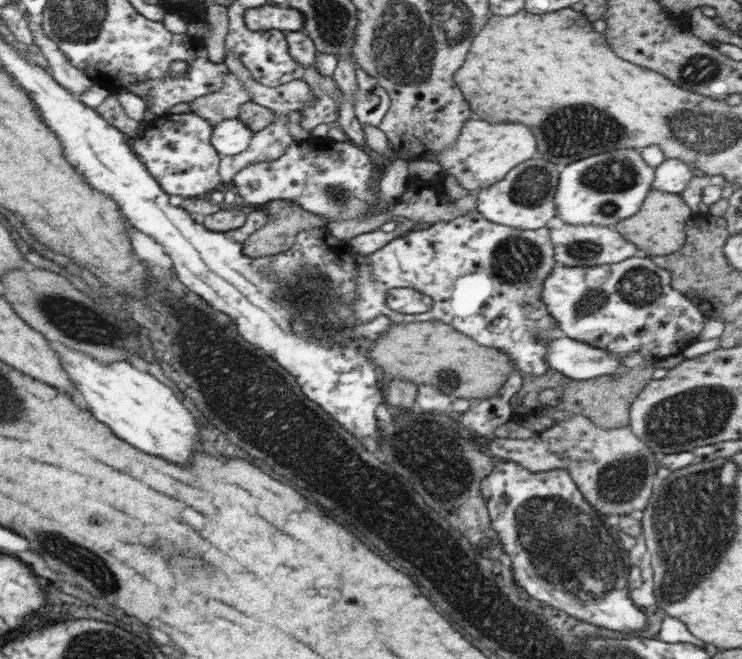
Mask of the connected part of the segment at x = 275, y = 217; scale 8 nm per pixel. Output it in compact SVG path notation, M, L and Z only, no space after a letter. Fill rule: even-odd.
M273 200L265 204L268 222L248 236L241 251L252 258L284 253L297 241L300 231L326 226L322 216L302 209L287 200Z

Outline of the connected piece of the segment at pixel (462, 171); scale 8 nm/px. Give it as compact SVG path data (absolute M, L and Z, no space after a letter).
M477 117L469 118L461 129L457 142L446 146L438 156L438 164L447 176L454 176L466 190L478 189L500 182L515 166L530 160L536 152L536 138L524 124L494 124Z

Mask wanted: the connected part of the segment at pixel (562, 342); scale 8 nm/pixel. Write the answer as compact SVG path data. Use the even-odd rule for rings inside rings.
M568 337L552 340L548 344L546 361L549 370L576 380L612 375L620 366L618 355Z

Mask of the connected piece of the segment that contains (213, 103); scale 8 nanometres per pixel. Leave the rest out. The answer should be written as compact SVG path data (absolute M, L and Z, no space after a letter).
M228 70L224 86L216 92L207 94L190 101L190 112L205 118L212 126L220 124L222 120L237 118L240 106L250 102L252 95L244 87L240 78Z

